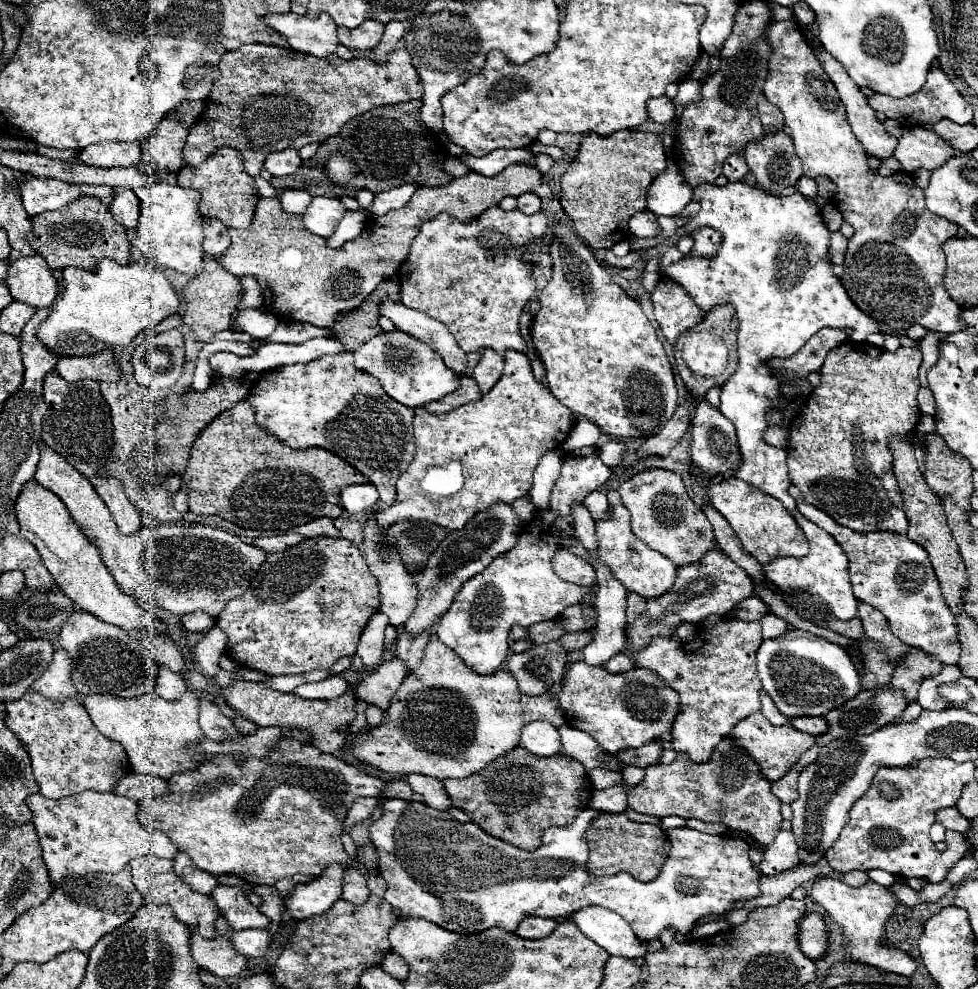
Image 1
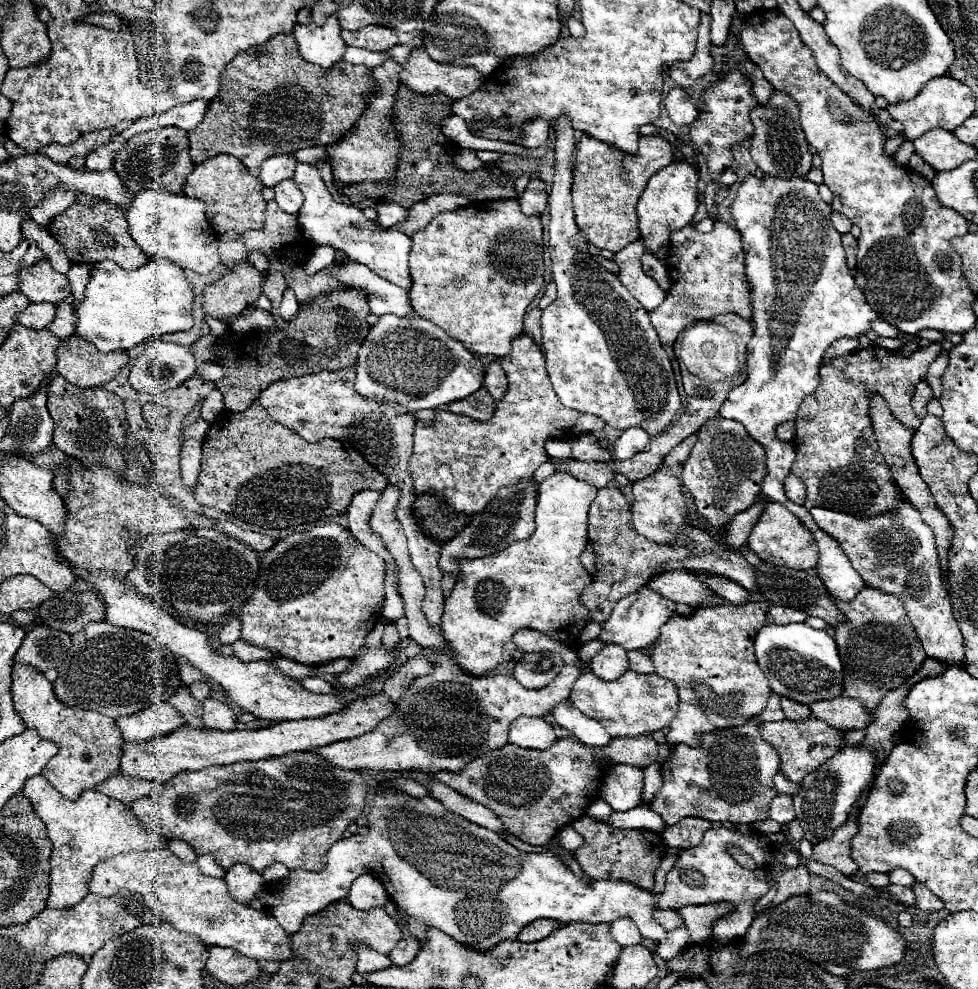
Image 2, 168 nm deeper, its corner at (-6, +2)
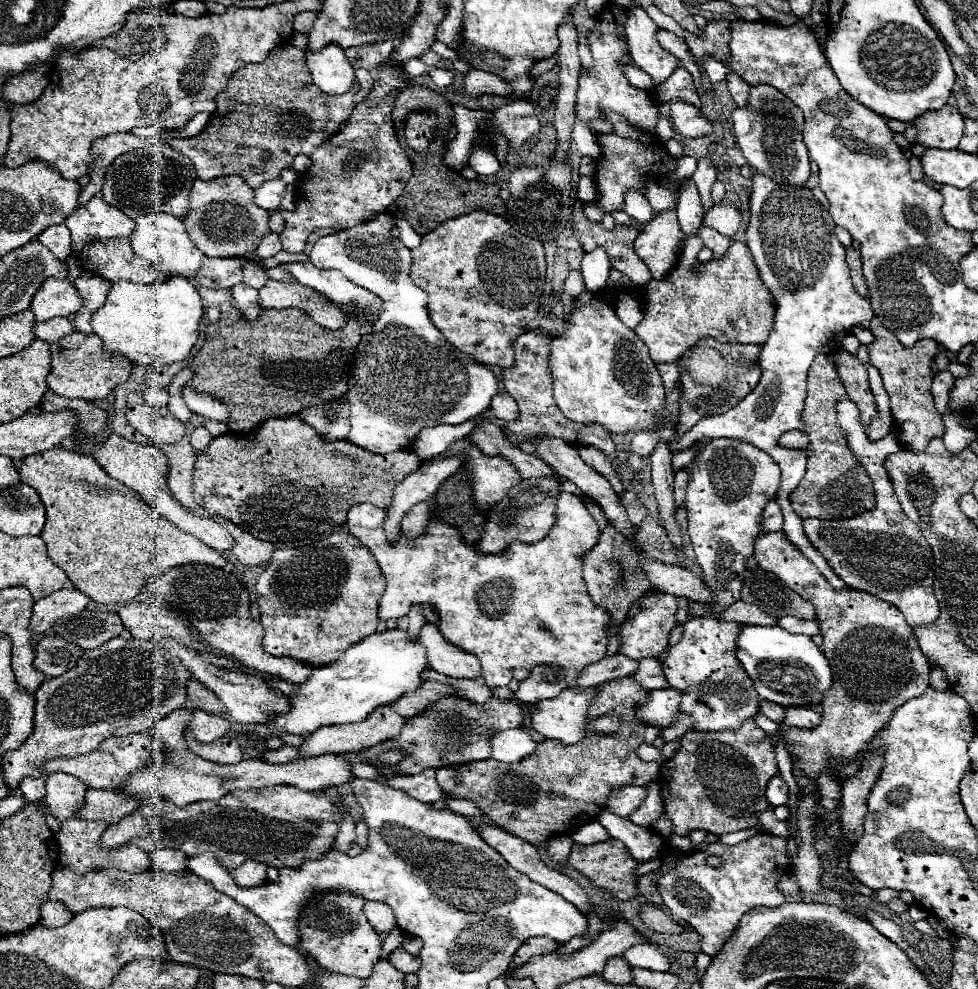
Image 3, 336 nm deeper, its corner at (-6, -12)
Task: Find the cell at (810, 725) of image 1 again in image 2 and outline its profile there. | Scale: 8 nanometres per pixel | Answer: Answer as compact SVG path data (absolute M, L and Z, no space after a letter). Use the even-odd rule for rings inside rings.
M782 698L782 710L790 720L808 720L812 716L812 712L808 712L808 706L792 702L788 698Z

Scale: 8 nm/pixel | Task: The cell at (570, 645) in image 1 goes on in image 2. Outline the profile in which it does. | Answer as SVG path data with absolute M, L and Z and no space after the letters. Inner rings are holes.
M644 586L644 588L636 590L634 594L624 596L614 606L610 618L606 622L602 622L602 632L600 632L598 640L604 642L604 644L608 644L608 642L620 644L626 650L642 650L642 648L648 648L660 636L660 626L670 620L674 608L676 608L674 602L662 598L658 592L652 592L648 586Z

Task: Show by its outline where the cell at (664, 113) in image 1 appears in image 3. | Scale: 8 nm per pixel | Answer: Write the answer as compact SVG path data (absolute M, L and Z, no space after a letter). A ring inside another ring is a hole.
M676 102L672 104L672 122L674 130L686 138L700 138L712 134L712 122L692 104Z

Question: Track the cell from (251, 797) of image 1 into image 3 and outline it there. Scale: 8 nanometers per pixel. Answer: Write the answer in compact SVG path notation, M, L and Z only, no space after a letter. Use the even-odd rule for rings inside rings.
M268 786L268 788L260 788L260 790L236 790L232 794L226 794L220 800L194 802L184 808L178 808L166 800L140 804L132 814L124 816L120 822L116 822L104 830L104 834L100 838L100 848L112 850L112 848L124 846L124 844L136 844L142 850L152 852L158 846L166 846L166 848L180 848L186 856L214 852L218 856L218 860L224 866L228 866L230 870L238 868L246 860L256 860L256 862L262 862L262 864L274 866L274 868L296 868L304 860L320 858L332 848L340 822L342 822L342 814L328 800L328 796L324 792L316 794L316 792L296 790L294 786Z

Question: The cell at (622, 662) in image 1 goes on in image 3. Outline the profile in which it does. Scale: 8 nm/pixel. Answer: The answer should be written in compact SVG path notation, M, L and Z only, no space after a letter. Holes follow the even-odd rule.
M644 658L644 660L640 660L640 666L638 666L634 678L646 690L656 690L656 688L666 688L668 686L668 682L664 678L662 662L658 658Z

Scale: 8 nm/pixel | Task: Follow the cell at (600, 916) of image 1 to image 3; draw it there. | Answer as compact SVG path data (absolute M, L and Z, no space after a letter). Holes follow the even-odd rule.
M656 944L632 946L630 950L624 952L624 958L634 968L638 966L638 968L648 968L656 972L668 972L676 964L676 960L672 956L666 956Z

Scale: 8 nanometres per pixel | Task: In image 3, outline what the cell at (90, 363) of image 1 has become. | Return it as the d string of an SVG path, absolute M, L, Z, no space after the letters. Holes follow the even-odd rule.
M74 332L64 336L62 340L50 344L50 358L52 358L52 370L46 378L48 388L60 396L84 398L90 402L104 400L118 384L124 384L130 378L132 370L132 364L120 358L120 354L116 354L116 358L108 358L96 334Z

